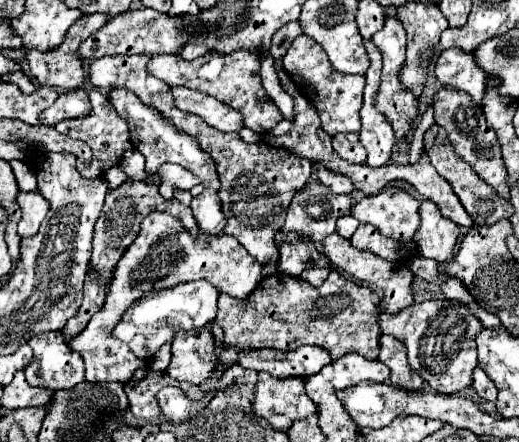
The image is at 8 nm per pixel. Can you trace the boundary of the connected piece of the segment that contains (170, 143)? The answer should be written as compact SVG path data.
M111 89L107 93L111 105L115 107L115 111L119 113L121 119L127 121L129 125L129 131L131 131L131 141L133 141L133 147L145 155L145 171L147 173L157 173L157 169L163 165L163 163L177 163L185 169L189 169L191 173L195 173L197 177L201 177L203 185L205 187L211 187L211 189L219 189L219 181L217 181L217 171L215 171L215 161L209 157L209 153L205 153L199 143L187 135L185 131L179 131L175 125L169 125L169 121L153 107L141 103L141 99L127 91L127 89Z

